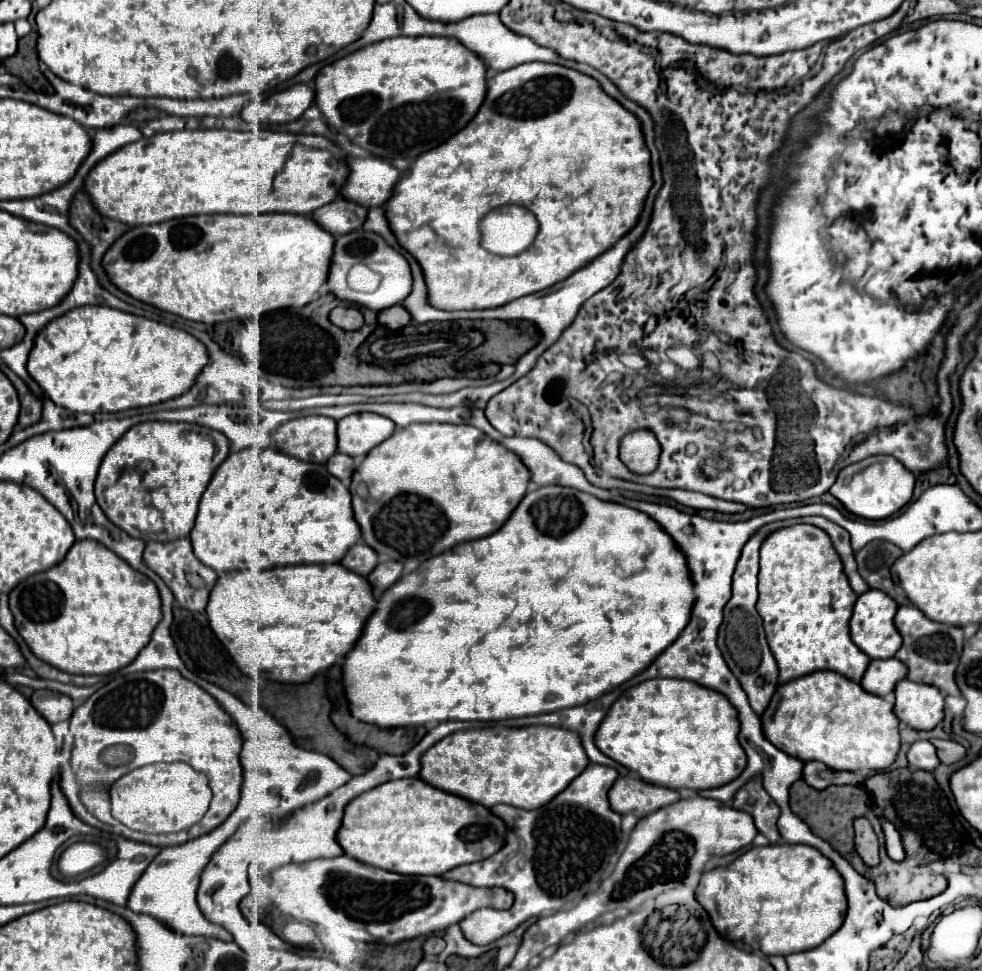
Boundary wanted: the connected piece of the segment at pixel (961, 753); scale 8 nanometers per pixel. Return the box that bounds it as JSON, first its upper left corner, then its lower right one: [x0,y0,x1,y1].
[929,739,965,765]

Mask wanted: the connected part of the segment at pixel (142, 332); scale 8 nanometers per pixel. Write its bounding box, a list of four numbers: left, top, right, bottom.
[27,305,209,413]

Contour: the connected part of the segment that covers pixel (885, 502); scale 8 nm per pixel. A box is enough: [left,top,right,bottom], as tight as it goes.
[831,455,915,521]

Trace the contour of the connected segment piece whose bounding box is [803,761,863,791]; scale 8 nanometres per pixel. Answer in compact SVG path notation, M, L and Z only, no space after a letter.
M807 761L803 765L803 779L815 787L815 789L827 789L829 785L859 785L863 783L863 777L855 773L843 773L843 771L833 771L825 767L825 763L819 761Z

